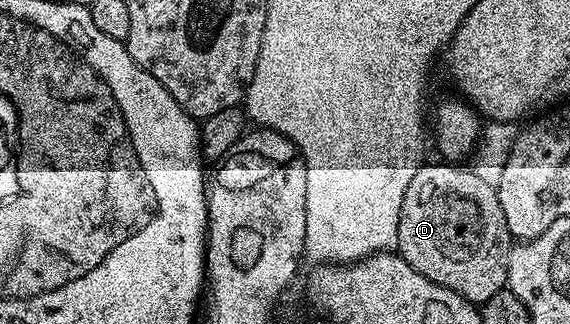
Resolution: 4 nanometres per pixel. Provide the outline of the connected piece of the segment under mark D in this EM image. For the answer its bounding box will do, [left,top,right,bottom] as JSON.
[395,163,511,307]

